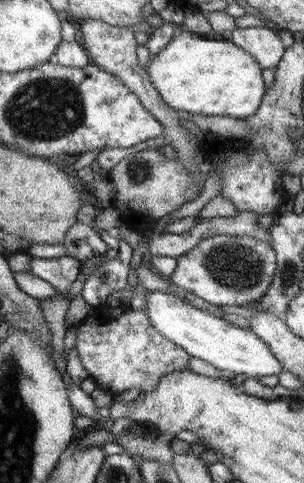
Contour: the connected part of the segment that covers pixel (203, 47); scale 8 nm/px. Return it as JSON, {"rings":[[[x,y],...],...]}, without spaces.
{"rings":[[[180,29],[173,34],[172,40],[156,54],[150,56],[147,64],[148,76],[153,87],[157,88],[160,96],[169,107],[182,109],[188,113],[205,116],[248,118],[259,110],[264,99],[266,85],[261,75],[263,67],[244,48],[239,49],[237,44],[218,37],[204,37],[197,32]]]}

